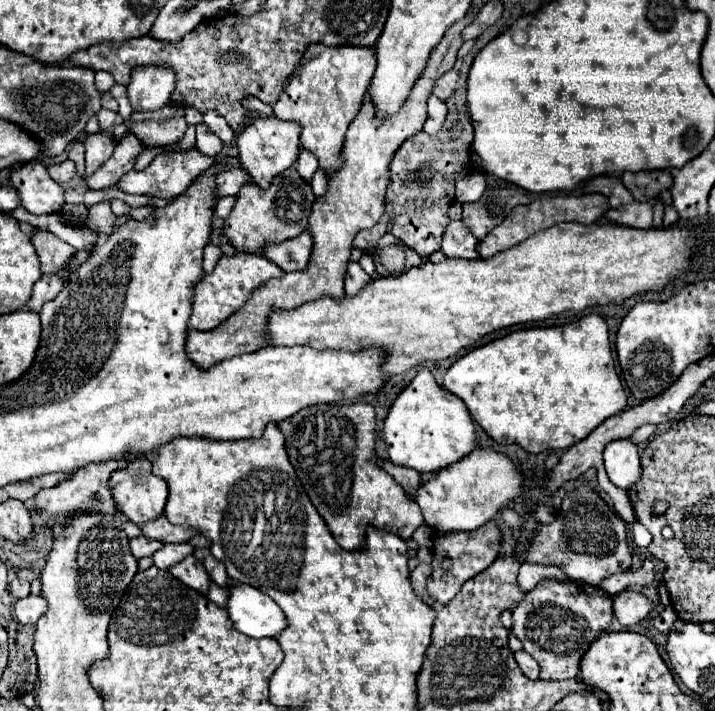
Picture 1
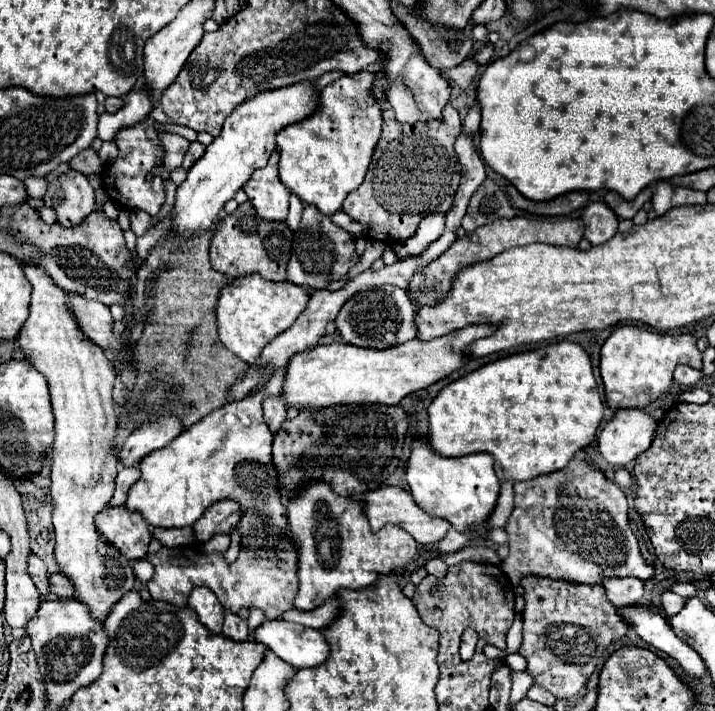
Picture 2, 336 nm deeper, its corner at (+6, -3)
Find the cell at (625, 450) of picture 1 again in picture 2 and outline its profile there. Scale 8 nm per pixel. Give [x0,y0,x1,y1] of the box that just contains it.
[597,409,655,467]

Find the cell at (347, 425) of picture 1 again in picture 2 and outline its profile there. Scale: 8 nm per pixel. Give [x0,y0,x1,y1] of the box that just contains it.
[287,481,417,609]

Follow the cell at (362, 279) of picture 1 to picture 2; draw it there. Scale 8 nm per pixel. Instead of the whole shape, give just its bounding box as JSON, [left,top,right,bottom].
[335,285,417,349]

